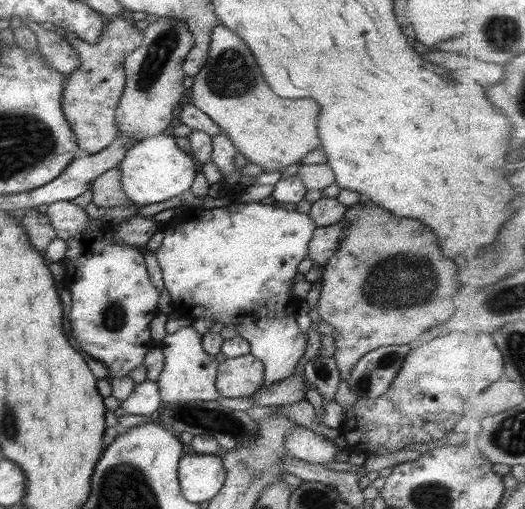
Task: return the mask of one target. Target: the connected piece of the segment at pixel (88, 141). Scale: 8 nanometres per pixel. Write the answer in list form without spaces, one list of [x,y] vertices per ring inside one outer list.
[[[116,16],[106,18],[106,25],[102,30],[98,42],[92,44],[78,39],[72,32],[62,32],[72,50],[76,52],[78,67],[70,74],[63,75],[61,109],[64,120],[76,137],[78,148],[88,155],[104,150],[119,135],[115,110],[125,85],[122,63],[128,54],[142,46],[143,41],[142,32],[139,32],[134,24]]]

